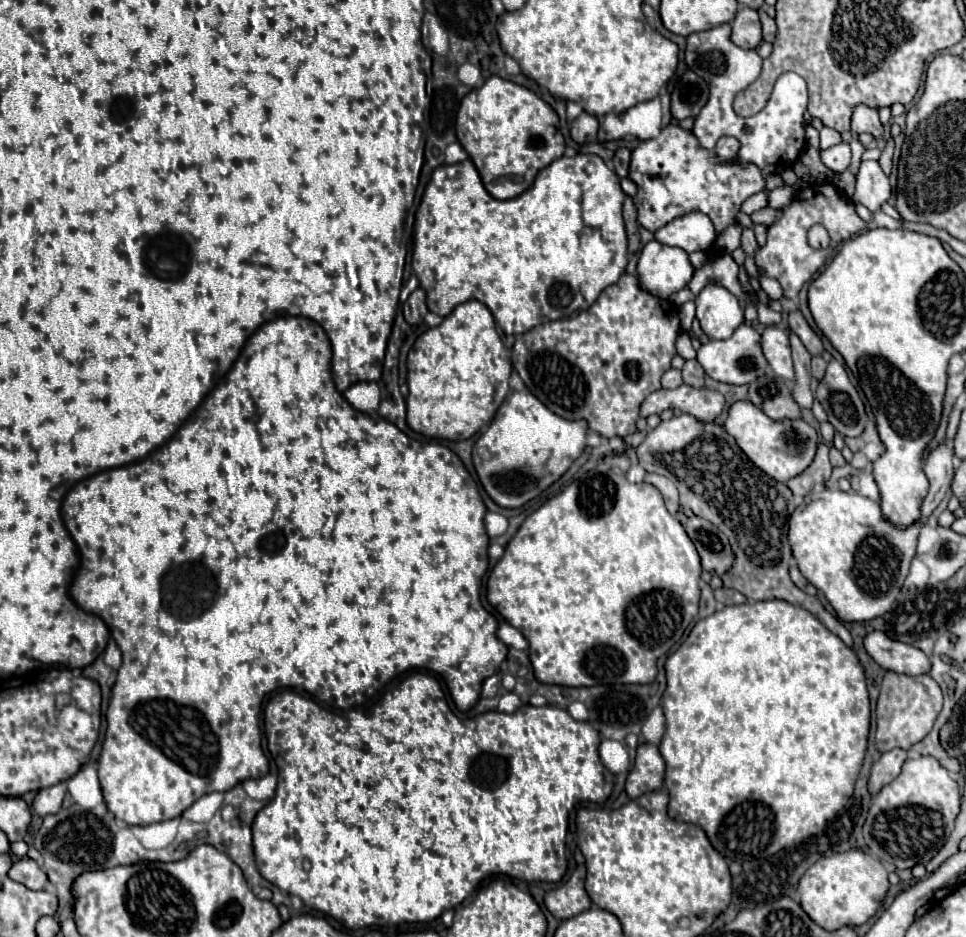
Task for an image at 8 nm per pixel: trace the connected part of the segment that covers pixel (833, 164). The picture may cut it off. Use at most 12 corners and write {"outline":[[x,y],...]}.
{"outline":[[849,144],[821,150],[821,162],[843,172],[851,164]]}

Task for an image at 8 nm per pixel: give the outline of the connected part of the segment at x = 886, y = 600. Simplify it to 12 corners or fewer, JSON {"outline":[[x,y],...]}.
{"outline":[[809,492],[789,520],[801,574],[841,622],[891,610],[921,522]]}

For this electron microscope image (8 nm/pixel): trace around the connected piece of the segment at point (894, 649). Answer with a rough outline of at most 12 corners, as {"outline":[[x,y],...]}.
{"outline":[[881,630],[863,638],[867,654],[885,670],[927,674],[931,662],[915,646]]}

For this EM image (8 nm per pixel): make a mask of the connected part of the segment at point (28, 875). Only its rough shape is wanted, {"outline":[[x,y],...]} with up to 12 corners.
{"outline":[[27,856],[13,862],[9,878],[43,890],[47,874]]}

